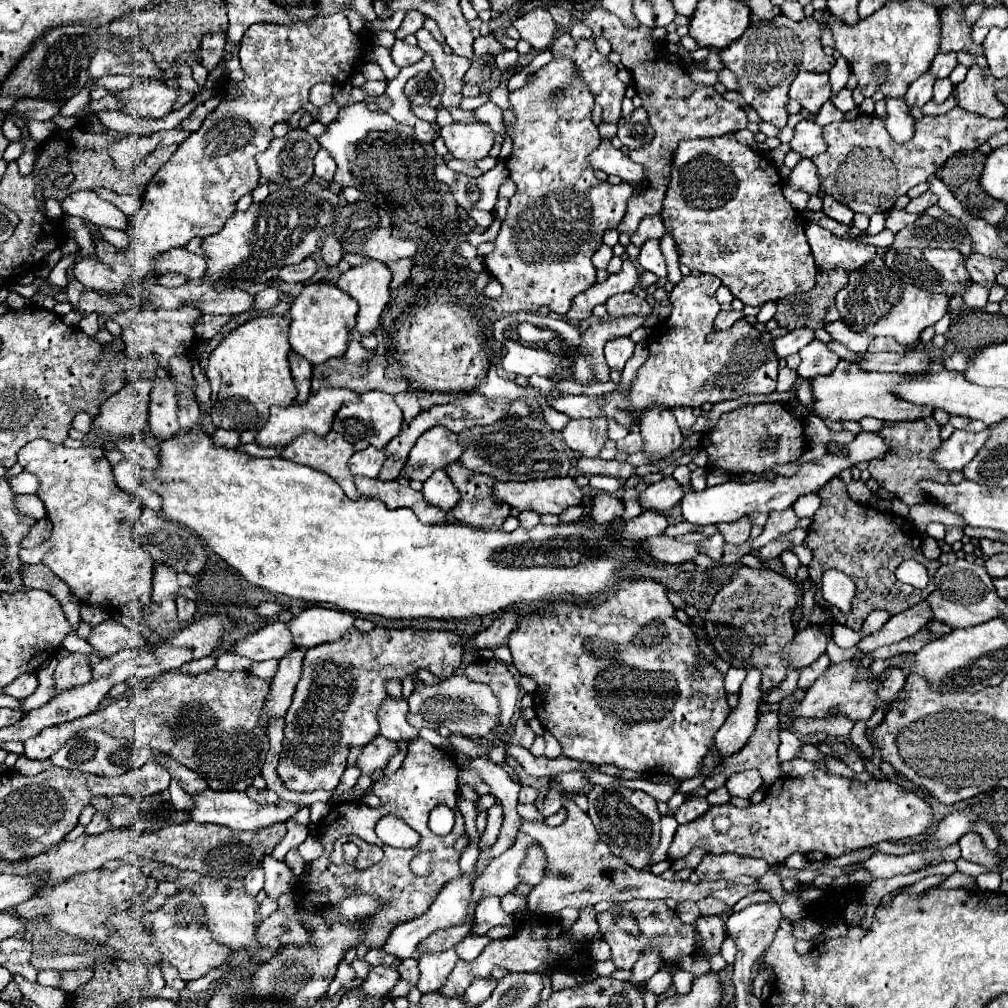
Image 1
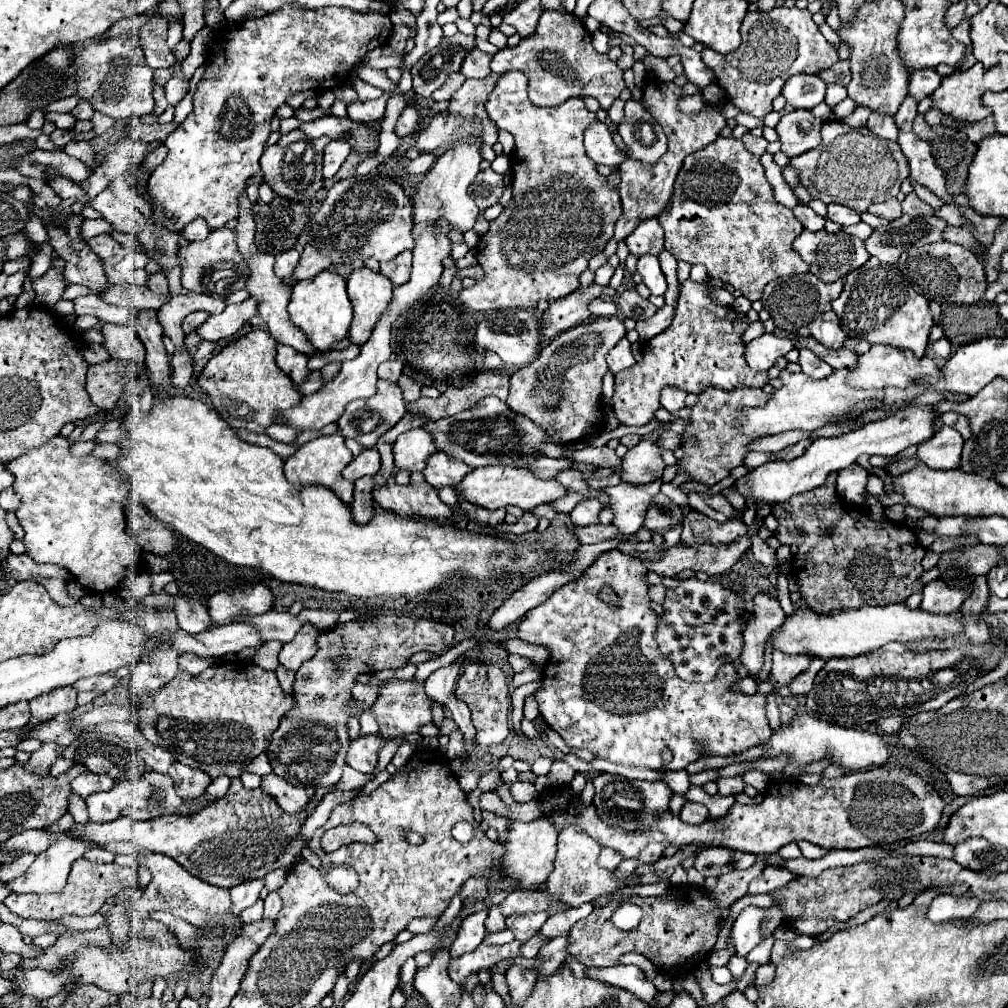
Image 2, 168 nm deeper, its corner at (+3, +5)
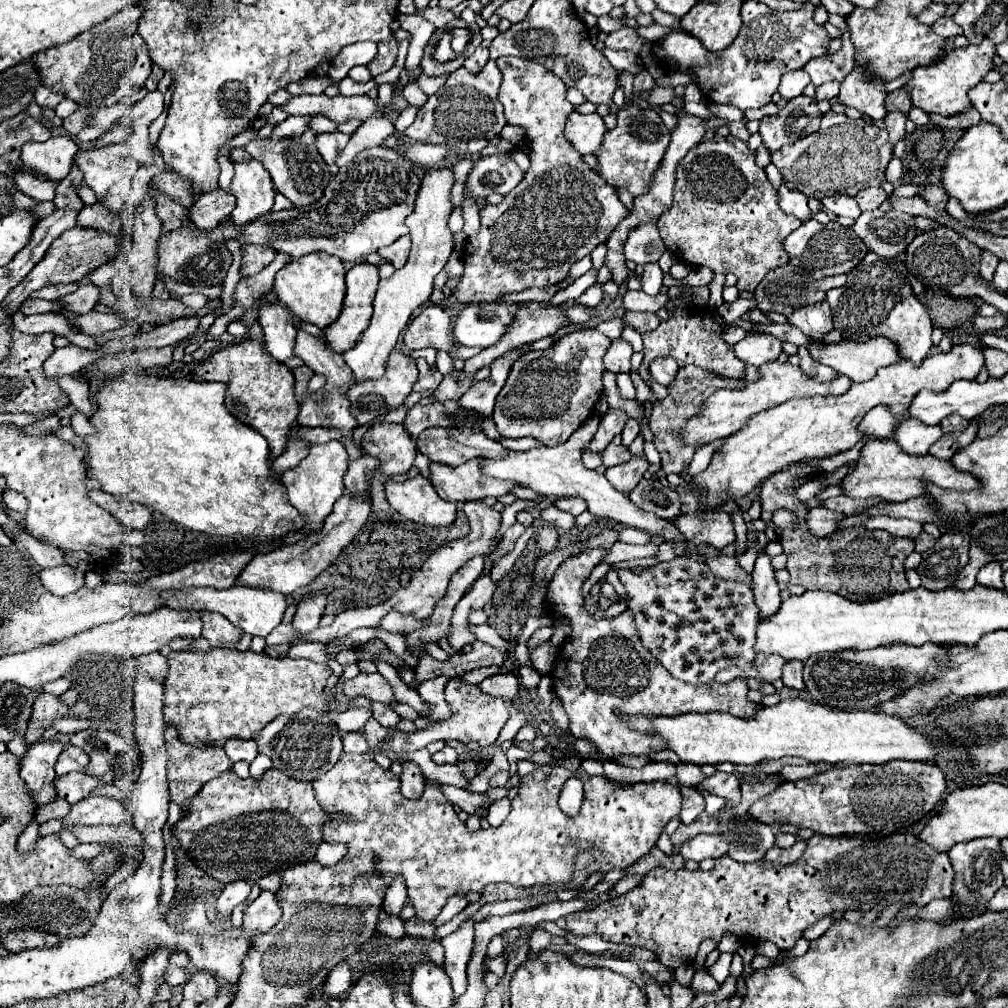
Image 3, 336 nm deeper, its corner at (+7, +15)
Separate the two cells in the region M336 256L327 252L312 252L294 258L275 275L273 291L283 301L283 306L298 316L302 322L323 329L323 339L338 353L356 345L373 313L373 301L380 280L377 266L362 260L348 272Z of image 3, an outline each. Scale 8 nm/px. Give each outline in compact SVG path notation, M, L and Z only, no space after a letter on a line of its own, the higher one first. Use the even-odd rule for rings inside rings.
M312 252L294 258L275 275L273 291L283 301L283 306L298 316L302 322L325 329L340 316L346 294L346 268L340 259L327 252Z
M362 260L357 262L353 268L350 268L345 275L346 294L343 301L340 316L328 328L323 329L323 339L326 344L330 345L338 353L346 352L356 345L366 328L368 328L373 313L373 301L375 292L378 289L380 280L377 266Z

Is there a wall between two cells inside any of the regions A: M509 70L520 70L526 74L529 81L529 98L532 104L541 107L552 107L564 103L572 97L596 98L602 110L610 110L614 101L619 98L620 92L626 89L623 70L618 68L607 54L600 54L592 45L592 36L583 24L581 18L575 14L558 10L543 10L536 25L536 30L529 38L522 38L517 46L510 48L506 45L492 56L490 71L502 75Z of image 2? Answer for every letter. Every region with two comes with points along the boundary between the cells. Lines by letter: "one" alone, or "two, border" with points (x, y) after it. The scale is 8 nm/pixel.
A: one

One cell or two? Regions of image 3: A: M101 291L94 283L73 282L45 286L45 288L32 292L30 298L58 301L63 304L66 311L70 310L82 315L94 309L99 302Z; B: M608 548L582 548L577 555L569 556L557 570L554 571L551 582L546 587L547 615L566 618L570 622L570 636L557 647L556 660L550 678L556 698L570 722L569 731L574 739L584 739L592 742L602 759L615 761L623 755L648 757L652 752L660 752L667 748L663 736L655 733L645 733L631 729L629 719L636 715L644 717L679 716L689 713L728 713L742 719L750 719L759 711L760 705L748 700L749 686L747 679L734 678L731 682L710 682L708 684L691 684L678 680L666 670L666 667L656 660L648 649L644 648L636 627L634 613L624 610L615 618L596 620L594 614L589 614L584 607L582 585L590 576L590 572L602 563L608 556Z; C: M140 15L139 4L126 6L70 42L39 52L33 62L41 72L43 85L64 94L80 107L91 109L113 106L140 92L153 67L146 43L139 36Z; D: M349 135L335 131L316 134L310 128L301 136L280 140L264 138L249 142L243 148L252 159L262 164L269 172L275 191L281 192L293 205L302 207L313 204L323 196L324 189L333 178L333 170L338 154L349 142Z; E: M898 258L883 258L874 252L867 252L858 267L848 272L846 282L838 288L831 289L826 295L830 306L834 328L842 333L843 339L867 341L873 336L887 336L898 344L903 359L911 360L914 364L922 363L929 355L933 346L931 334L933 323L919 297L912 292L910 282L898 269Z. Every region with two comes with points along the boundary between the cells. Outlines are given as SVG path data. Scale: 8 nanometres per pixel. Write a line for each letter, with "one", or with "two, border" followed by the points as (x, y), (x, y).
A: two, border (80, 282), (72, 293), (62, 296), (58, 301)
B: one
C: one
D: two, border (317, 135), (315, 137), (317, 153), (331, 168)
E: one

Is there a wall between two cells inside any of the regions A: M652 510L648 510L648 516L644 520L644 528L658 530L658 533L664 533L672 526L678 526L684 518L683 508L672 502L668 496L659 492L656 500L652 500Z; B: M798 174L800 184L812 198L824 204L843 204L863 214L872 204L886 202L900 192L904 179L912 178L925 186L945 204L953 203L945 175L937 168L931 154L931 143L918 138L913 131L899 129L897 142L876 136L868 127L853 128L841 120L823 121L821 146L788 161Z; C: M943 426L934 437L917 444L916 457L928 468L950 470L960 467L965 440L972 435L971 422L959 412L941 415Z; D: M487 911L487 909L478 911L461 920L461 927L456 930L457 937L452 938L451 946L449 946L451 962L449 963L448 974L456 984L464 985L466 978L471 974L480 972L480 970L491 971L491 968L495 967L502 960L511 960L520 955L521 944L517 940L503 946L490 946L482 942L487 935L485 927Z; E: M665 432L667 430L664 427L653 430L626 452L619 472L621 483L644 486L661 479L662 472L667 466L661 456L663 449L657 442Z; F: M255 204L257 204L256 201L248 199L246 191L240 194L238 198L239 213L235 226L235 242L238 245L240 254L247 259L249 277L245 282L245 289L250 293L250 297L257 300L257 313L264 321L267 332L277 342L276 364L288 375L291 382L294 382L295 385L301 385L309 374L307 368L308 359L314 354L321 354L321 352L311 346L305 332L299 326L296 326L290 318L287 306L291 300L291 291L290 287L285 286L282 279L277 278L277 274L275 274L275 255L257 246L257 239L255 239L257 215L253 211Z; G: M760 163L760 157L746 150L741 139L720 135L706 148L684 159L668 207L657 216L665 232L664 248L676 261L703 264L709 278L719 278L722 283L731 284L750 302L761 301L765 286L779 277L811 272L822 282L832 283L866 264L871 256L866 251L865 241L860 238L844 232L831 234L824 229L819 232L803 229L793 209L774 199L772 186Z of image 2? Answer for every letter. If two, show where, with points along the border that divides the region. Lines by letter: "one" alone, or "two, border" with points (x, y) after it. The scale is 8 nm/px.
A: one
B: two, border (897, 142), (906, 158), (909, 177)
C: two, border (944, 425), (951, 426), (964, 441)
D: two, border (482, 943), (471, 951), (451, 960)
E: one
F: two, border (277, 343), (281, 342), (291, 345), (309, 357)
G: two, border (803, 229), (793, 240), (792, 247), (809, 271)

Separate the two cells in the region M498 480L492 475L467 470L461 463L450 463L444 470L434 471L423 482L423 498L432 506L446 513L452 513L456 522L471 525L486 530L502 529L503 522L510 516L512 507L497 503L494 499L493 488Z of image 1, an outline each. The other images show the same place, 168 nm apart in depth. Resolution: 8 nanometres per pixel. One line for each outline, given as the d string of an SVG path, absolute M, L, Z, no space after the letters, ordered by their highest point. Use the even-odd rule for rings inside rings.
M450 463L445 466L444 471L452 479L453 485L460 493L460 500L452 507L452 514L456 522L471 525L472 527L483 528L486 530L502 529L503 522L510 516L512 507L507 504L497 503L494 499L493 488L498 480L492 478L492 475L482 474L467 470L467 467L461 463Z
M444 470L434 471L423 482L423 489L420 493L427 503L446 513L451 513L452 507L460 500L458 489L455 488L452 479L447 476L447 472Z

